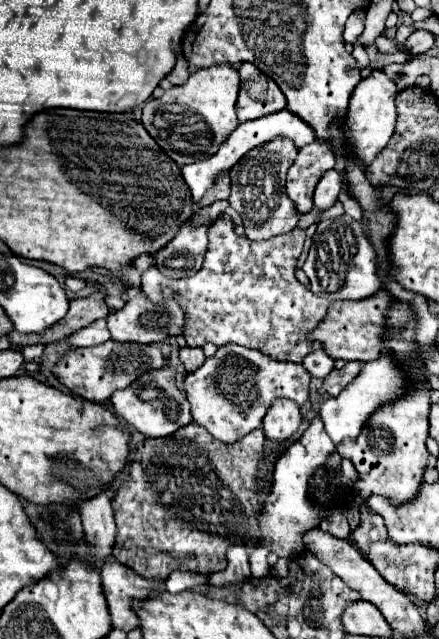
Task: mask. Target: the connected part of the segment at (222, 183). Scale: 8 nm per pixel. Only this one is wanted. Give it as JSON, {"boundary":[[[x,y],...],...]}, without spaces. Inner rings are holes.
{"boundary":[[[223,172],[217,180],[217,184],[213,184],[213,188],[197,202],[197,208],[203,208],[203,206],[209,206],[213,204],[215,200],[225,200],[229,198],[229,186],[231,186],[231,180],[229,180],[229,172]]]}

